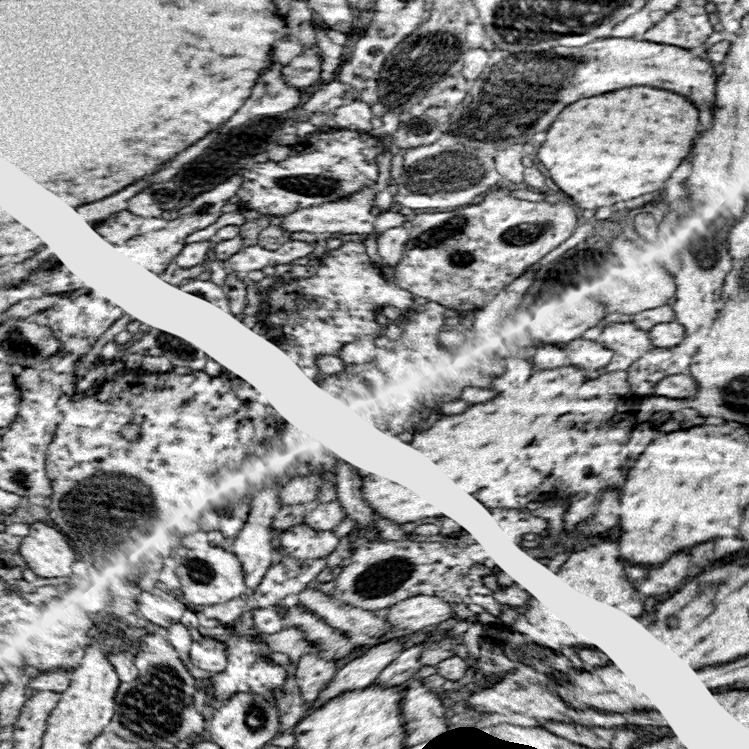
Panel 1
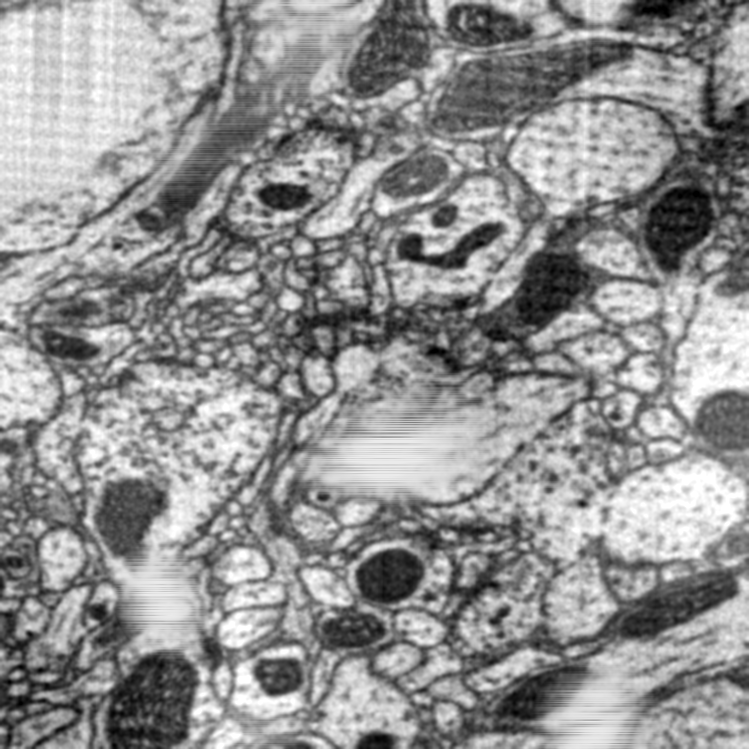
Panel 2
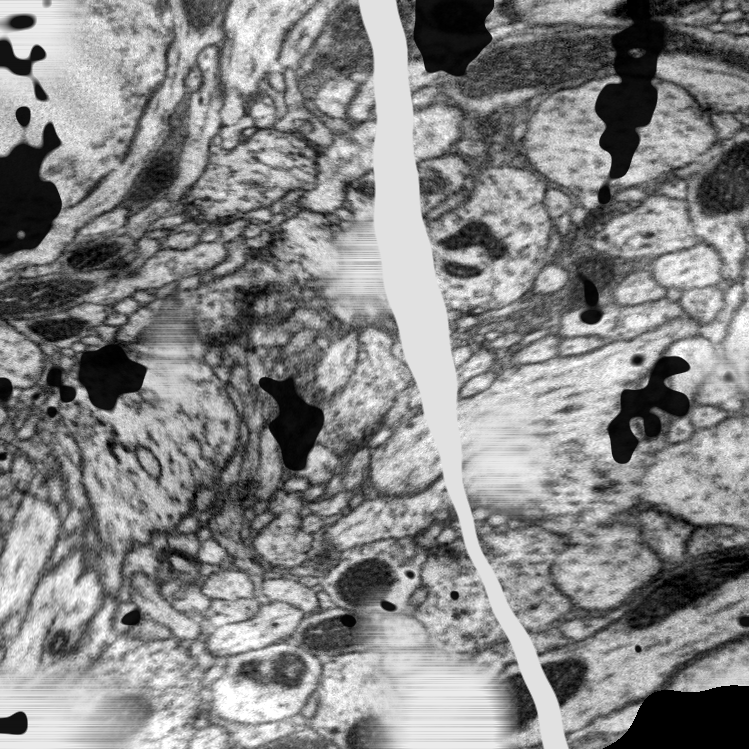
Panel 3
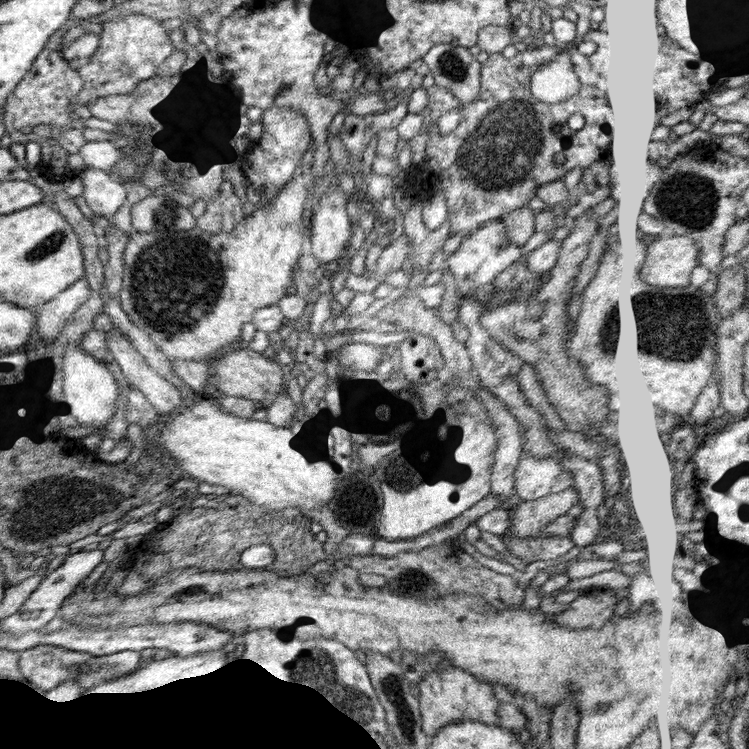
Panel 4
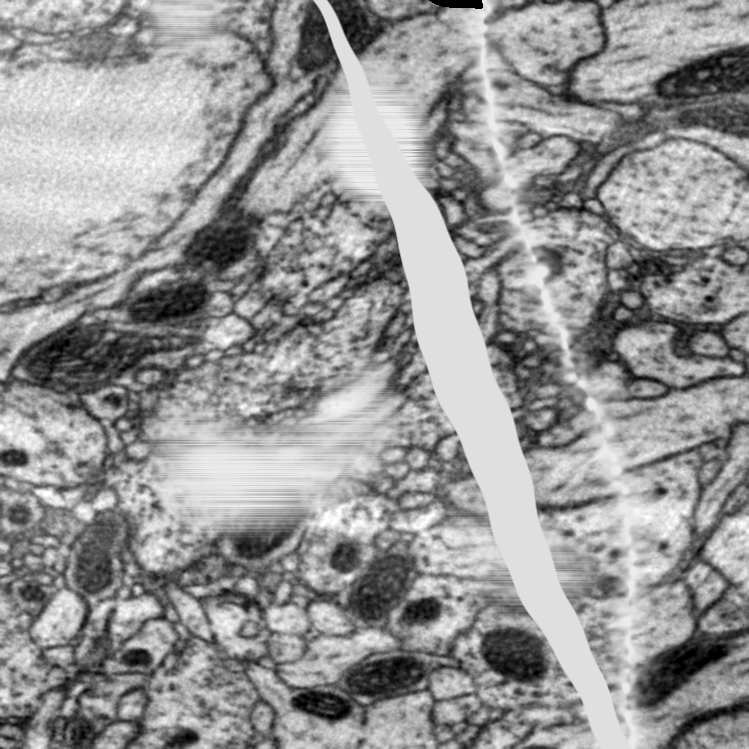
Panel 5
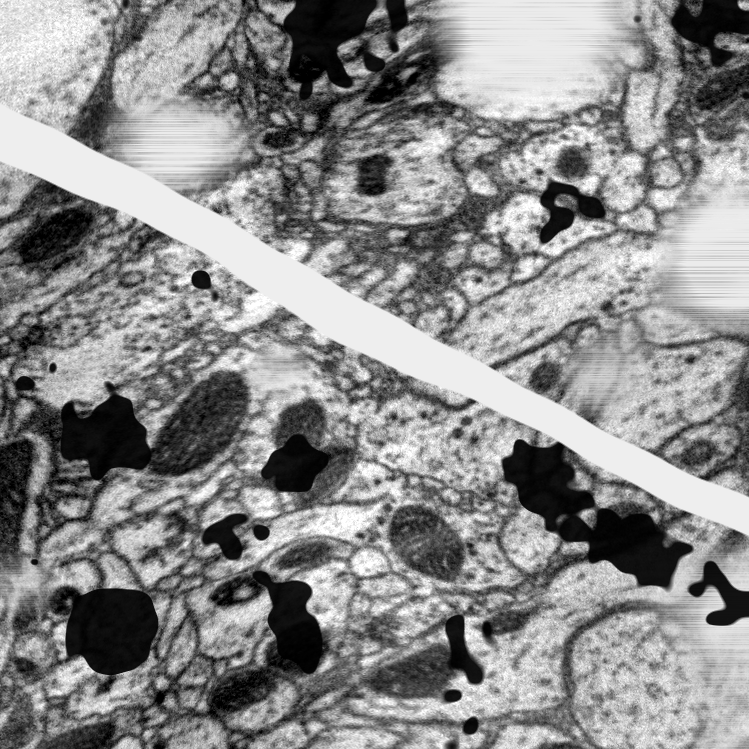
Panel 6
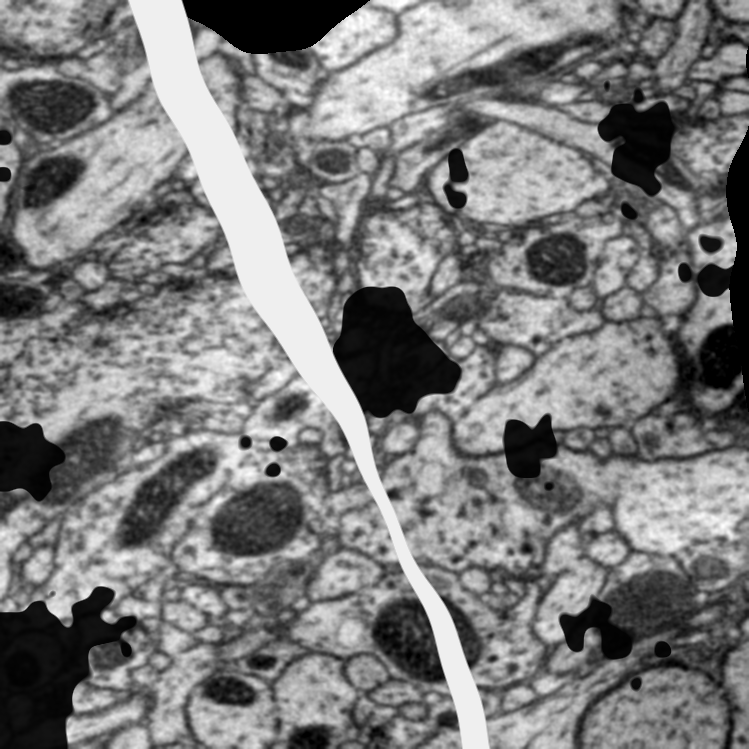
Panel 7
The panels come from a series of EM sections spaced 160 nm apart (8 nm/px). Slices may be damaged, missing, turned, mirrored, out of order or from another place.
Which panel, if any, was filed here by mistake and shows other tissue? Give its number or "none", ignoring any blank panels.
4

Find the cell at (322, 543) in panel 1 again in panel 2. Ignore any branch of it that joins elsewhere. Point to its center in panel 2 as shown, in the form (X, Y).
(317, 525)

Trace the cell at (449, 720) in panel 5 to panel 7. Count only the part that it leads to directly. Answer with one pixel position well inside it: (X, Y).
(396, 693)

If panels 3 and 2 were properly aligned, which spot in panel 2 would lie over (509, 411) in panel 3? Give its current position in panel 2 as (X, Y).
(514, 421)

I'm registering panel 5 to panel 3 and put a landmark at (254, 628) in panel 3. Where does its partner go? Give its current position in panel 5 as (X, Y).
(305, 671)

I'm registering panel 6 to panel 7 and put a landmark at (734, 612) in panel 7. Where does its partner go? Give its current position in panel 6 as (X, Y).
(706, 535)

